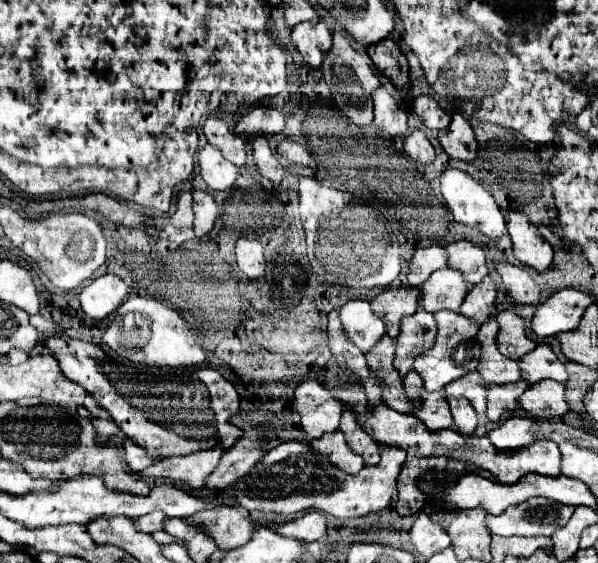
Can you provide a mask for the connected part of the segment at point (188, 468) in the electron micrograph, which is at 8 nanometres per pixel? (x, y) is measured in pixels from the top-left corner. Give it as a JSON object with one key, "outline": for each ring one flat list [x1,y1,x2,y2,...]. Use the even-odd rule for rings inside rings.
{"outline":[[219,439,213,449,203,449,199,453,181,455,181,457,159,459,155,465,141,471,141,475,183,481,191,489,203,489,209,473,213,473,213,469,217,469,223,455,225,455,225,449,221,447,221,439]]}

